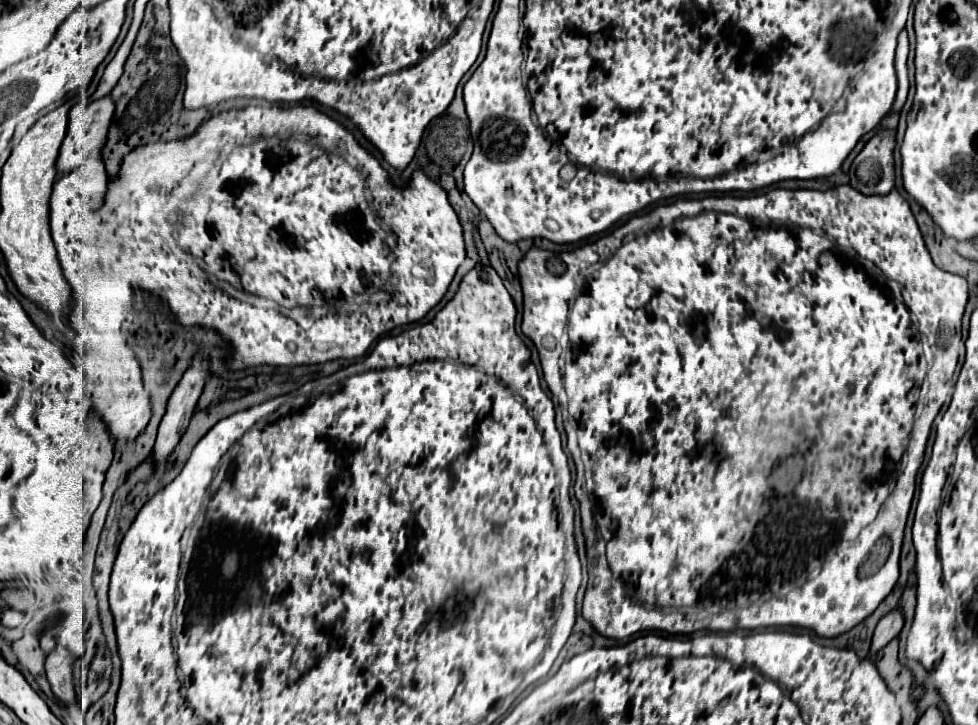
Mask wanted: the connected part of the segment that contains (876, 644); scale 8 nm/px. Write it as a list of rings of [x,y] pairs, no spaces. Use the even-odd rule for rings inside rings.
[[[899,608],[891,610],[887,616],[883,616],[875,628],[875,636],[873,636],[873,644],[871,644],[871,654],[877,654],[885,644],[889,644],[903,628],[903,612]]]

